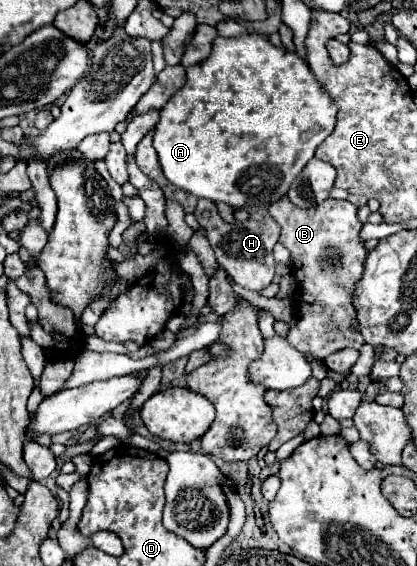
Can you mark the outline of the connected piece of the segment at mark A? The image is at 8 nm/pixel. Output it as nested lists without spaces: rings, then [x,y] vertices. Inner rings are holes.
[[[254,32],[240,38],[220,36],[214,42],[212,56],[194,68],[186,68],[186,76],[184,88],[160,110],[154,148],[168,182],[196,198],[224,202],[234,210],[270,206],[290,190],[292,180],[334,128],[338,108],[322,92],[308,64],[296,52],[272,46],[266,36]]]

